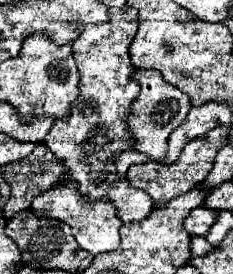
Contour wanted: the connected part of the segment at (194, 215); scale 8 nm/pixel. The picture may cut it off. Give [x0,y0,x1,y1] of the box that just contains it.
[183,206,217,238]

